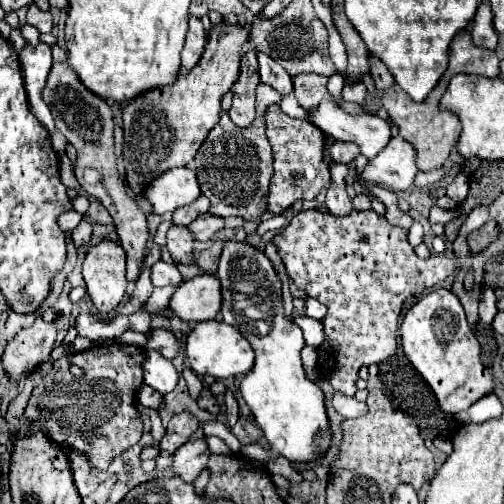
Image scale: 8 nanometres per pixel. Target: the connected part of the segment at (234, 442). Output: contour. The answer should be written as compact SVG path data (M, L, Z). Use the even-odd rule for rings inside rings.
M217 420L207 421L200 424L200 428L203 430L204 435L220 437L232 451L240 451L240 442L222 422Z

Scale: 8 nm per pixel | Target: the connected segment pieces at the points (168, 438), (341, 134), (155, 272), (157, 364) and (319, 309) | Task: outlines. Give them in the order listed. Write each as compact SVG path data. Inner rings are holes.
M184 411L184 413L172 415L172 419L166 427L166 435L160 441L160 450L174 453L174 449L184 445L196 429L198 429L198 419L192 413Z
M324 99L318 107L308 111L308 121L334 139L356 143L360 153L368 159L376 157L390 141L390 127L384 119L370 113L348 115L330 99Z
M158 261L152 267L152 285L154 287L166 287L166 285L180 285L182 275L174 263Z
M148 351L144 361L144 383L156 393L168 395L178 383L178 371L158 351Z
M306 295L304 297L304 315L312 317L312 319L322 319L326 315L326 305L322 305L320 301Z

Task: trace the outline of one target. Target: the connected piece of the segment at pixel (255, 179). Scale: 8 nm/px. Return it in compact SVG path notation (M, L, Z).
M260 83L258 85L258 97L256 97L256 119L250 127L240 129L236 127L226 115L220 117L220 123L208 133L208 139L202 143L200 151L196 153L196 177L200 183L202 195L210 199L210 213L222 219L228 217L242 217L244 221L256 221L264 211L266 211L266 193L268 193L268 183L272 177L272 149L270 143L264 135L264 111L268 105L280 103L280 93L274 91L272 87Z

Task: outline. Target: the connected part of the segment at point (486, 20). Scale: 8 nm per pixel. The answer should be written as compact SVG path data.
M486 3L478 7L478 13L474 17L474 23L472 23L472 41L478 43L478 47L486 47L490 51L496 51L498 37L494 35L492 13L490 13L490 7Z

